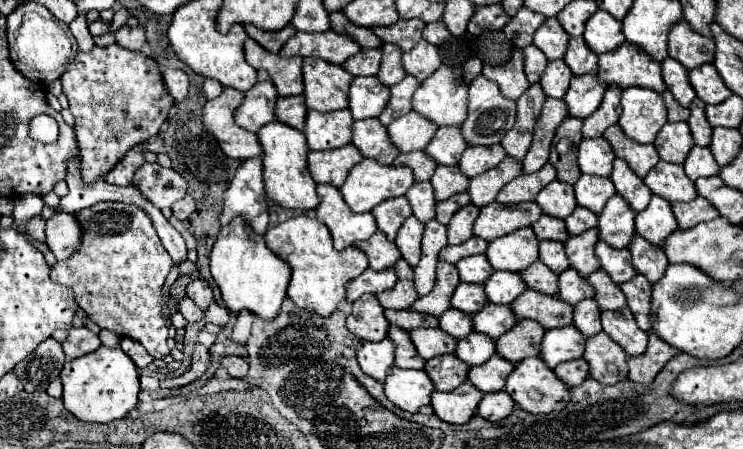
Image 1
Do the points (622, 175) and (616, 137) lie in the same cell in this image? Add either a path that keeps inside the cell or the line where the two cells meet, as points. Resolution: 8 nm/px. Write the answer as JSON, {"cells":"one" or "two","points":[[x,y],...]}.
{"cells":"two","points":[[616,158],[621,158],[627,161],[629,167],[639,177],[644,178]]}

